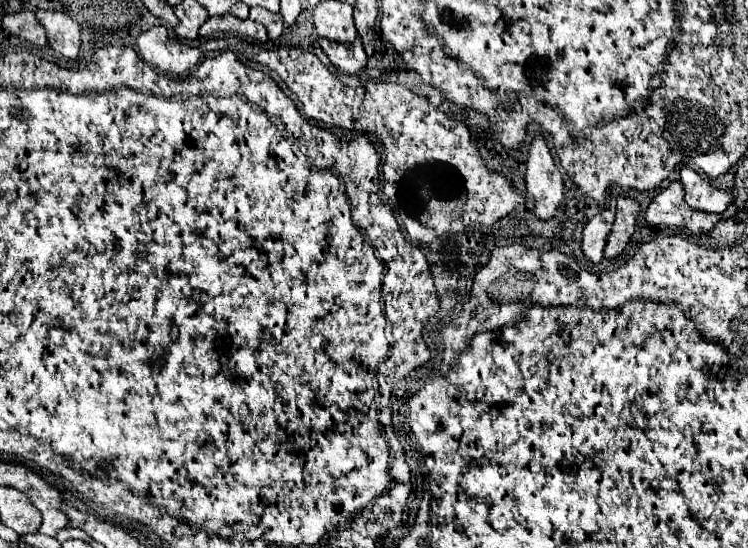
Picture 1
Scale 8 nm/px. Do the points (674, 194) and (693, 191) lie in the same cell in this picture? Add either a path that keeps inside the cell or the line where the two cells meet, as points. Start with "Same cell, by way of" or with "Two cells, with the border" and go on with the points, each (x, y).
Two cells, with the border (680, 180), (680, 183), (684, 186), (686, 203), (692, 209), (708, 213), (722, 213)

